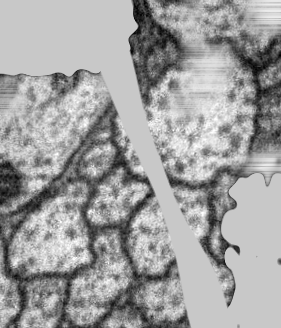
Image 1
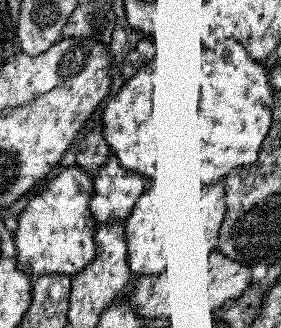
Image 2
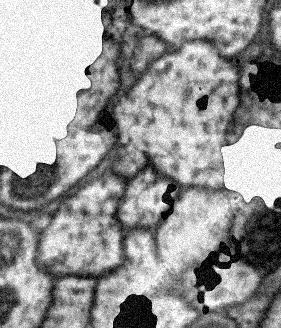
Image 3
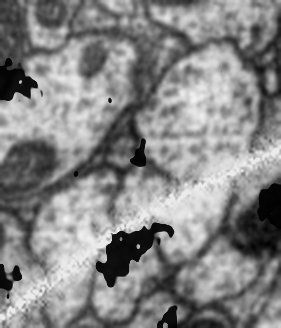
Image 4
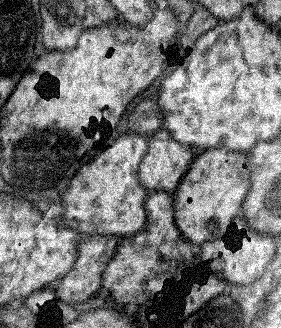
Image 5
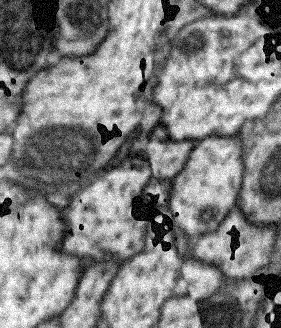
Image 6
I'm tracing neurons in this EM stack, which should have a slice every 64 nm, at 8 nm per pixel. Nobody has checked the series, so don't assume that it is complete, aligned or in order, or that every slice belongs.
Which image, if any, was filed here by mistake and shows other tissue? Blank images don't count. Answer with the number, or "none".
none

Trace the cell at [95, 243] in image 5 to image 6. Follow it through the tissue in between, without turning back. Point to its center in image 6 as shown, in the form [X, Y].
[80, 319]

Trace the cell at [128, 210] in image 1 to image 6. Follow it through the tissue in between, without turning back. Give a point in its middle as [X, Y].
[163, 160]

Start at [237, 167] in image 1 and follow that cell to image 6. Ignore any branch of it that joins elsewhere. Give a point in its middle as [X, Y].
[226, 72]

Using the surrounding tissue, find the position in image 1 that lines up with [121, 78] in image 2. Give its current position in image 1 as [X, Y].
[154, 73]

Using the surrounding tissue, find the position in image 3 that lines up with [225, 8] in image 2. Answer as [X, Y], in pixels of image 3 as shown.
[188, 12]

